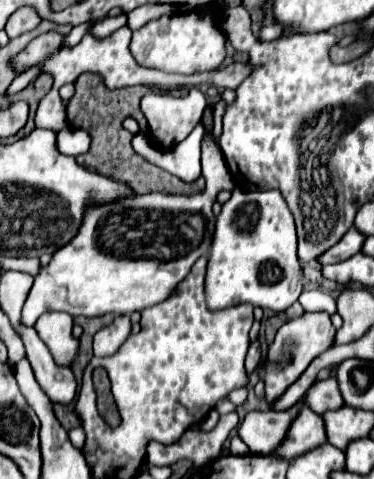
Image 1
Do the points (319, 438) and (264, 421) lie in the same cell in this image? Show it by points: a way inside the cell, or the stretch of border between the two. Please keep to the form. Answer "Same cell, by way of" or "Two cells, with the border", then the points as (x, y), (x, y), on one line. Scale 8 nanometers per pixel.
Two cells, with the border (274, 453), (285, 441), (286, 433), (288, 433), (294, 417), (297, 417), (301, 408), (306, 405)

